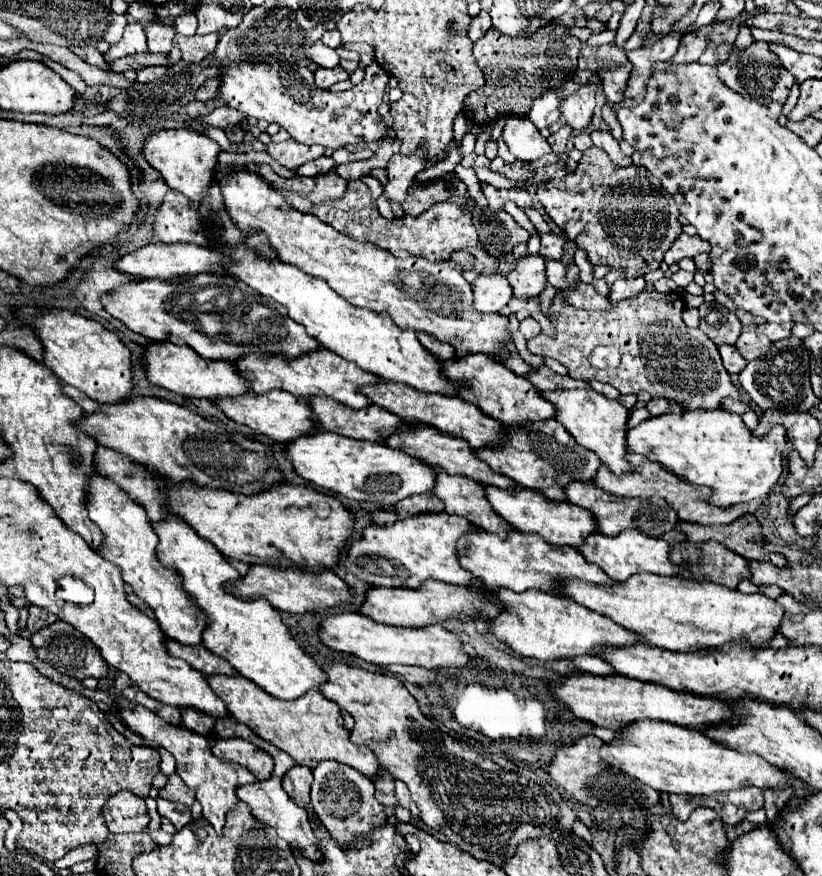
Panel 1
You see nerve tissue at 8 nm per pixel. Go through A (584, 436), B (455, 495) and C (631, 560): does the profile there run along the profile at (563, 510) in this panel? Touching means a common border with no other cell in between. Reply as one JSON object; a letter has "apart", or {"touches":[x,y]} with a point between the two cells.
{"A":"apart","B":{"touches":[494,510]},"C":{"touches":[587,536]}}

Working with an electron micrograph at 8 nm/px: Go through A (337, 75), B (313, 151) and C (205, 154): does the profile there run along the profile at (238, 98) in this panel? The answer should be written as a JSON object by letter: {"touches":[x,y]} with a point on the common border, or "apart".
{"A":{"touches":[316,83]},"B":{"touches":[307,144]},"C":"apart"}

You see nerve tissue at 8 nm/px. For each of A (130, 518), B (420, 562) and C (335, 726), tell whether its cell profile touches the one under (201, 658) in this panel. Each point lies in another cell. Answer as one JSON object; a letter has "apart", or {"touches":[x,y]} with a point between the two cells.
{"A":{"touches":[181,642]},"B":"apart","C":{"touches":[223,674]}}

